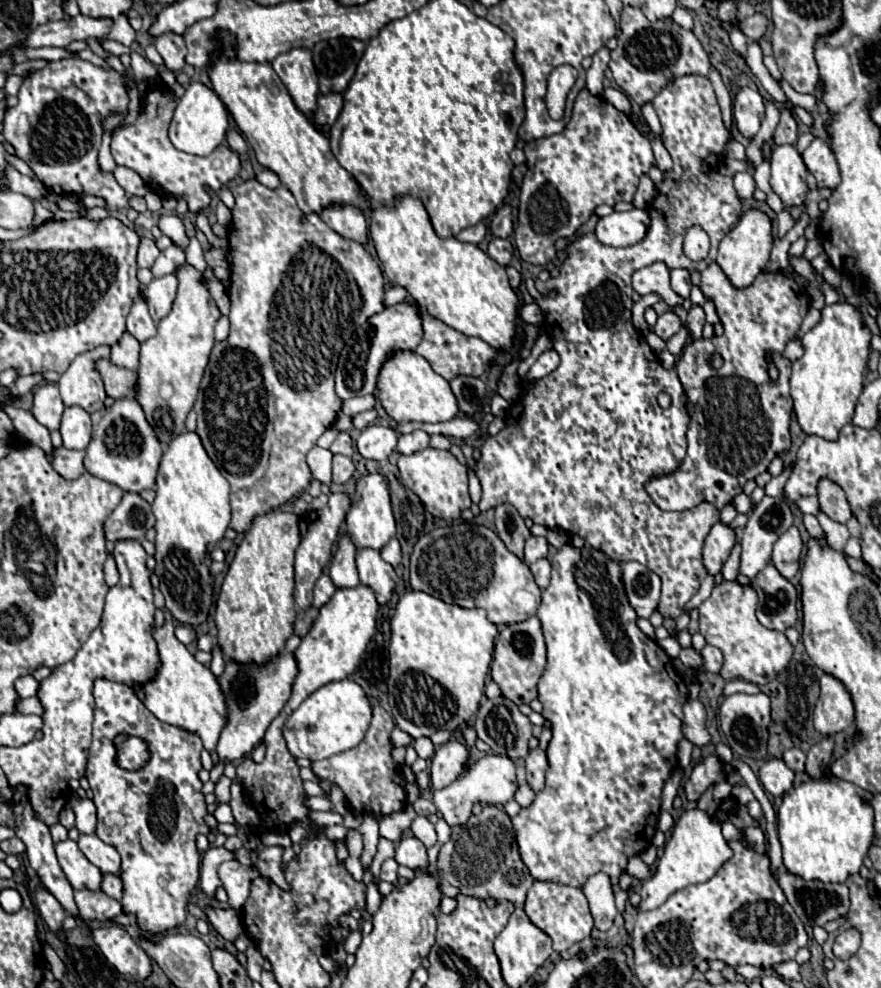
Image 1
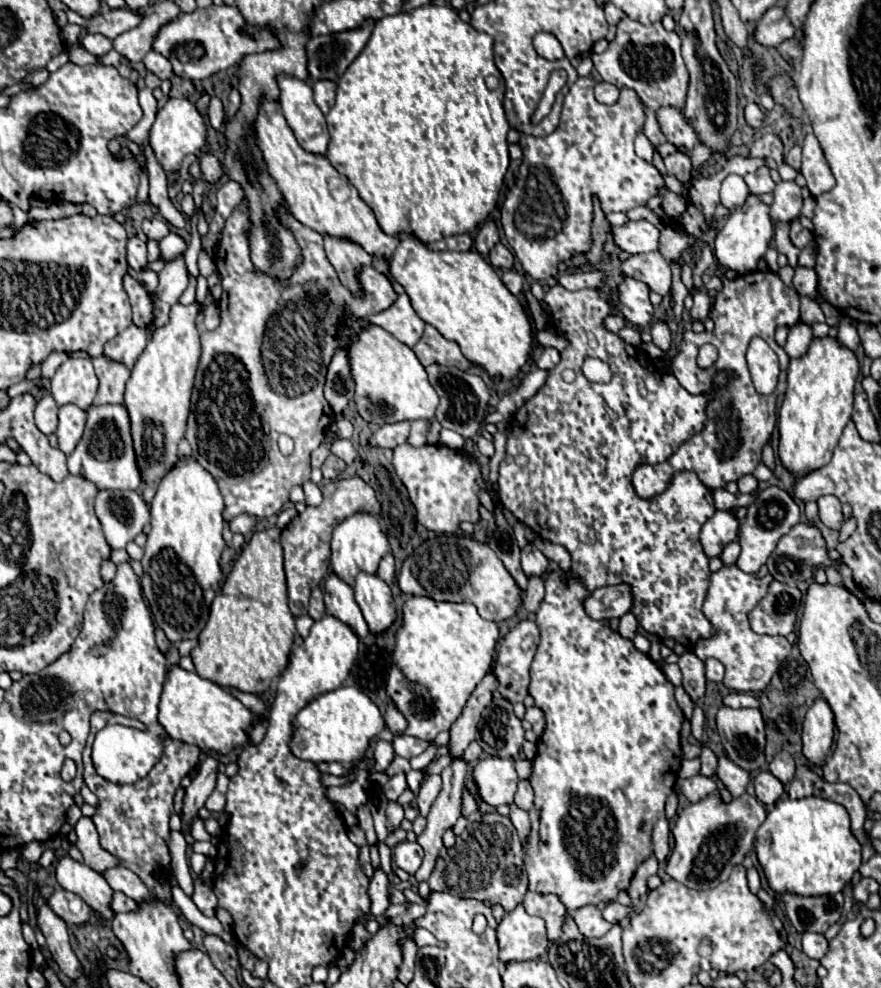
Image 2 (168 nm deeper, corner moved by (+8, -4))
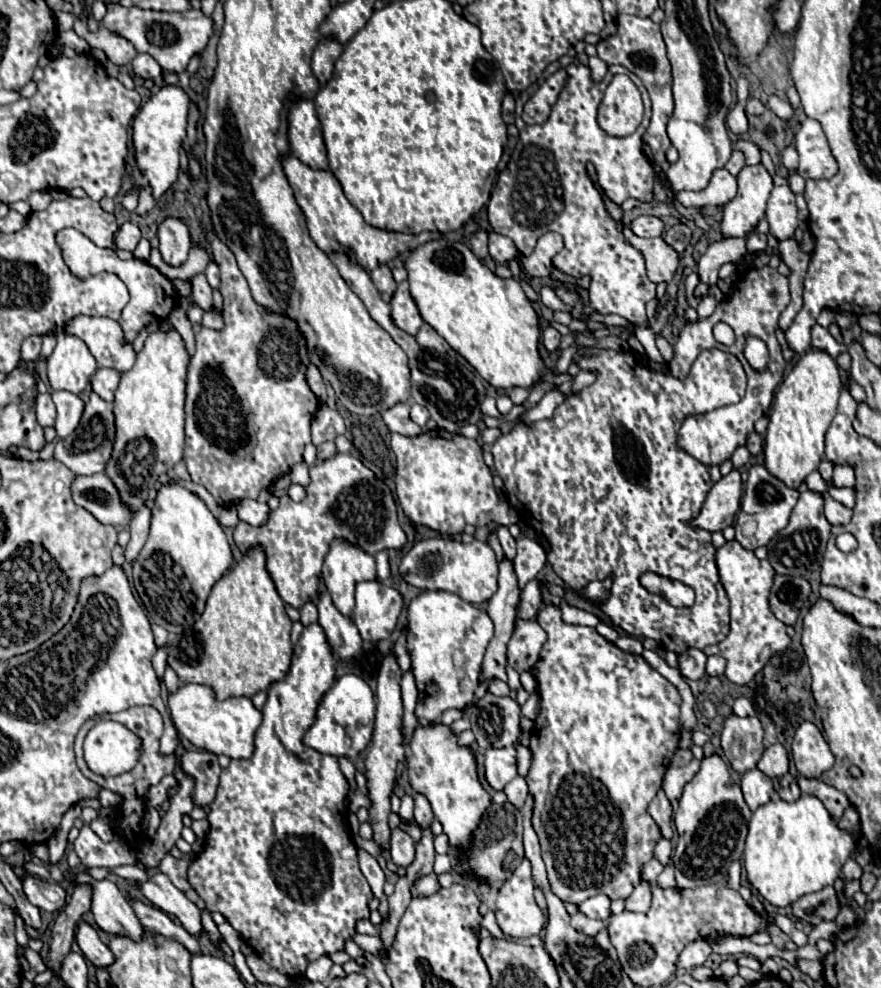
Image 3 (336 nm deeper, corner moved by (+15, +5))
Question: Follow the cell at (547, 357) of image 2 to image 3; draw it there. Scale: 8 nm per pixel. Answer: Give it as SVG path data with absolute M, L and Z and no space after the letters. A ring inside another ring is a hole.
M547 326L545 332L543 332L543 344L545 344L545 348L553 352L553 350L557 350L559 342L561 342L561 334L553 326Z

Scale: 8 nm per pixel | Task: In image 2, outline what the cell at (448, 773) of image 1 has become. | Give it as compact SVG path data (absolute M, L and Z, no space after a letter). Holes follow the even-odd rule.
M428 775L424 781L422 781L422 787L420 787L420 793L416 795L416 803L418 803L418 809L422 813L422 817L428 815L434 799L438 797L440 793L440 785L442 785L442 777L440 775Z

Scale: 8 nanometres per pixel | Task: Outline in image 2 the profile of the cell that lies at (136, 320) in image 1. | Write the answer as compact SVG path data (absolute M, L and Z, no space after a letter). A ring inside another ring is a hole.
M128 325L122 333L118 333L112 341L106 343L106 357L124 363L132 369L138 355L144 351L148 339L148 331L136 325Z

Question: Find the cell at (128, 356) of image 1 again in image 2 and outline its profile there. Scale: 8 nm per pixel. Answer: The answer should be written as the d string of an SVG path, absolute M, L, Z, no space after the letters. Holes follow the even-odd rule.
M98 357L92 361L100 389L94 399L94 405L106 405L106 403L122 403L124 401L124 385L130 377L130 369L126 365L120 365L120 361L108 361L108 357Z

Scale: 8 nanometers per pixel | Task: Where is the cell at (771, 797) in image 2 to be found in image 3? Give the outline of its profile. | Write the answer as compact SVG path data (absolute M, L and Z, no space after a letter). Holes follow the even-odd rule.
M753 768L749 770L743 778L741 778L741 790L745 796L747 806L751 808L751 812L755 812L761 804L767 804L773 796L773 784L771 778L765 776L761 770Z

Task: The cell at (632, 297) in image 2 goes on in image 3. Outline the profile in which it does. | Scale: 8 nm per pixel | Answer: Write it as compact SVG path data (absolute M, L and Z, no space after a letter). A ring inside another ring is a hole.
M579 62L569 64L567 74L569 74L569 80L567 80L563 92L559 94L559 100L553 106L551 116L545 124L529 126L529 124L523 124L521 118L515 118L515 124L521 128L519 142L511 154L507 170L499 173L497 185L491 192L489 206L487 206L489 224L495 232L509 236L523 256L529 256L533 252L539 236L543 236L549 230L559 232L565 238L565 248L557 254L557 258L553 258L553 266L573 278L583 278L583 276L591 278L589 306L599 314L619 314L619 316L627 318L629 322L633 322L635 326L647 324L645 304L655 296L657 286L645 274L645 258L641 256L641 252L637 252L637 248L633 248L631 244L625 244L625 236L621 232L621 226L605 210L603 196L615 200L615 202L617 200L625 202L627 198L653 198L655 174L653 174L651 162L647 160L647 156L643 154L643 148L641 148L643 146L641 136L645 134L645 130L649 126L649 118L651 118L651 100L647 96L645 86L641 84L641 80L623 66L609 66L607 74L601 82L593 82L589 66L583 66ZM615 74L627 74L641 90L643 102L645 102L643 126L639 126L635 134L625 136L625 138L613 138L613 136L607 136L603 130L597 130L597 106L603 98L607 84L611 82L611 78ZM587 162L593 162L597 168L597 174L599 174L597 186L593 184L593 180L587 174L587 168L585 168Z

